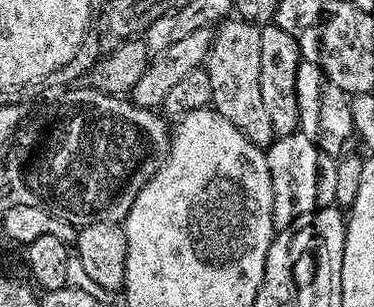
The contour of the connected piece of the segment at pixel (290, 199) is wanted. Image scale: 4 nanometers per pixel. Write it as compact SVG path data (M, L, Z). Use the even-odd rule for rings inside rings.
M299 130L291 136L280 136L269 148L265 149L268 174L272 180L274 195L274 226L281 230L287 228L298 216L314 212L319 206L334 204L336 194L335 157L320 149Z

